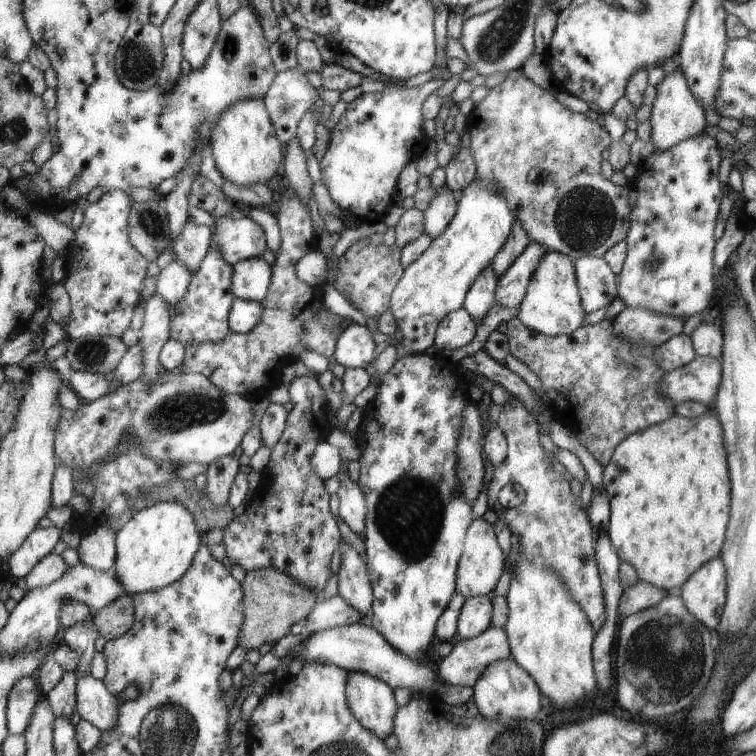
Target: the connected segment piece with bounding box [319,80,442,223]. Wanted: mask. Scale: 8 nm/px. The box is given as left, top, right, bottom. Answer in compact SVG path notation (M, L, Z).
M431 80L423 85L410 88L386 88L382 93L362 93L347 104L346 111L330 131L330 142L327 151L319 162L321 181L328 188L334 202L346 213L359 222L379 220L386 212L386 206L396 198L396 178L404 166L418 154L422 154L431 140L422 128L422 113L425 100L436 88L441 86L439 80Z

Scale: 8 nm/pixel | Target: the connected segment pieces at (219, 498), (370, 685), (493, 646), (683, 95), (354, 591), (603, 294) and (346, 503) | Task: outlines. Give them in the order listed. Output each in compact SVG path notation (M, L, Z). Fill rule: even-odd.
M232 454L222 456L221 459L213 460L205 472L207 484L205 486L206 496L218 506L228 503L228 496L234 478L238 473L238 459Z
M349 672L346 695L354 716L370 732L382 740L393 734L398 706L386 681L365 672Z
M490 626L481 635L469 639L461 638L458 642L454 642L452 651L448 656L442 658L437 668L438 676L441 676L447 686L460 685L473 688L489 664L496 662L496 660L510 659L511 657L512 649L510 648L508 633L503 628Z
M677 65L677 69L665 76L664 80L655 86L658 94L652 105L650 124L652 132L650 142L653 143L654 152L666 152L680 144L682 140L694 138L696 134L706 130L706 116L700 106L700 101L694 96L685 73Z
M342 539L340 568L338 571L338 595L342 596L350 606L362 614L370 615L373 608L373 586L366 572L366 563L356 549Z
M587 256L578 259L576 273L586 314L610 306L617 298L617 275L603 258Z
M340 467L336 478L340 480L340 487L337 491L339 515L352 531L359 534L364 540L364 532L366 532L366 500L359 484L352 482L348 471Z

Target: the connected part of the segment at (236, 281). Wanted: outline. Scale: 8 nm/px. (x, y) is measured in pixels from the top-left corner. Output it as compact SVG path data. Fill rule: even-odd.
M249 258L232 265L233 293L236 298L264 300L271 283L272 266L264 258Z

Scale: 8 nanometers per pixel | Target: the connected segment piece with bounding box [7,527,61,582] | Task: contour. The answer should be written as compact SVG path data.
M37 528L29 538L25 540L7 564L8 581L20 580L30 574L30 571L44 556L52 553L54 546L58 544L61 529L59 528Z

